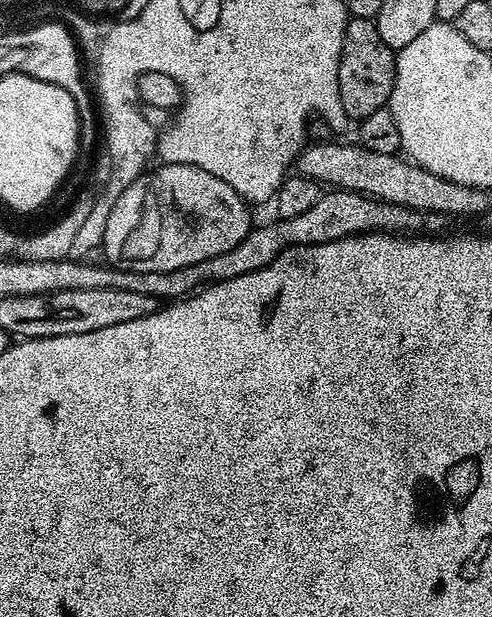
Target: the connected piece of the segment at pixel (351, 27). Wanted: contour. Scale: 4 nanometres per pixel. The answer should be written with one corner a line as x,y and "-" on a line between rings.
350,17
345,23
345,35
343,36
343,52
339,60
339,100
343,100
343,112
346,119
360,120
371,116
371,112
386,109
389,97
395,84
397,75
397,60
395,51
383,40
379,40
377,23
371,18

